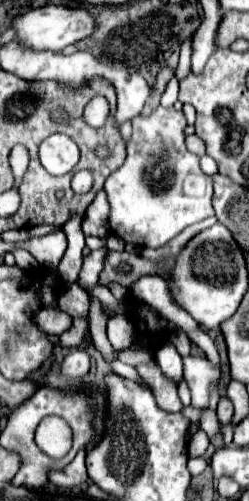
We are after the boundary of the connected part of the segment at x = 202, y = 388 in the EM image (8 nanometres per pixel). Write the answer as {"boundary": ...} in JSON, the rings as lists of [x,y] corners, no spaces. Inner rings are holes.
{"boundary":[[[188,354],[182,358],[184,378],[192,392],[192,406],[208,408],[210,406],[210,388],[220,382],[220,368],[212,364],[206,356]]]}

